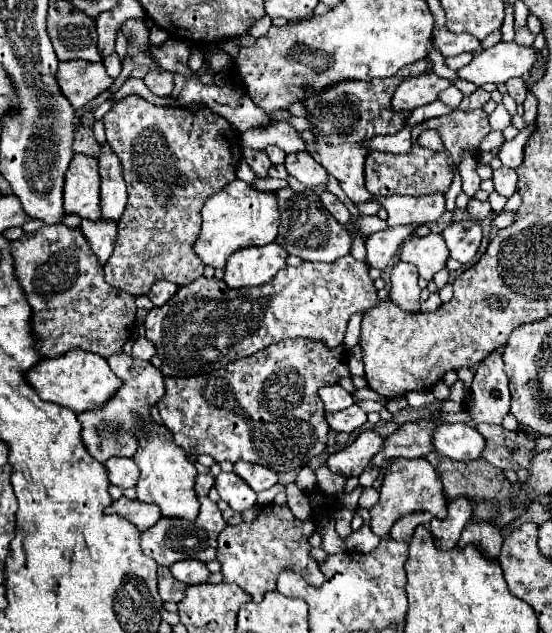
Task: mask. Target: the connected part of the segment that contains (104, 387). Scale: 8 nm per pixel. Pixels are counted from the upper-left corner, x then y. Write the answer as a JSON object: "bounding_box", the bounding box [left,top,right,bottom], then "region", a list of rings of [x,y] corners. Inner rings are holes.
{"bounding_box":[24,350,120,412],"region":[[[68,350],[64,356],[52,360],[42,358],[38,364],[24,372],[24,378],[42,400],[56,402],[74,412],[94,410],[96,406],[112,398],[112,394],[120,388],[120,380],[116,378],[116,374],[110,372],[108,362],[98,354],[88,354],[84,350]]]}

